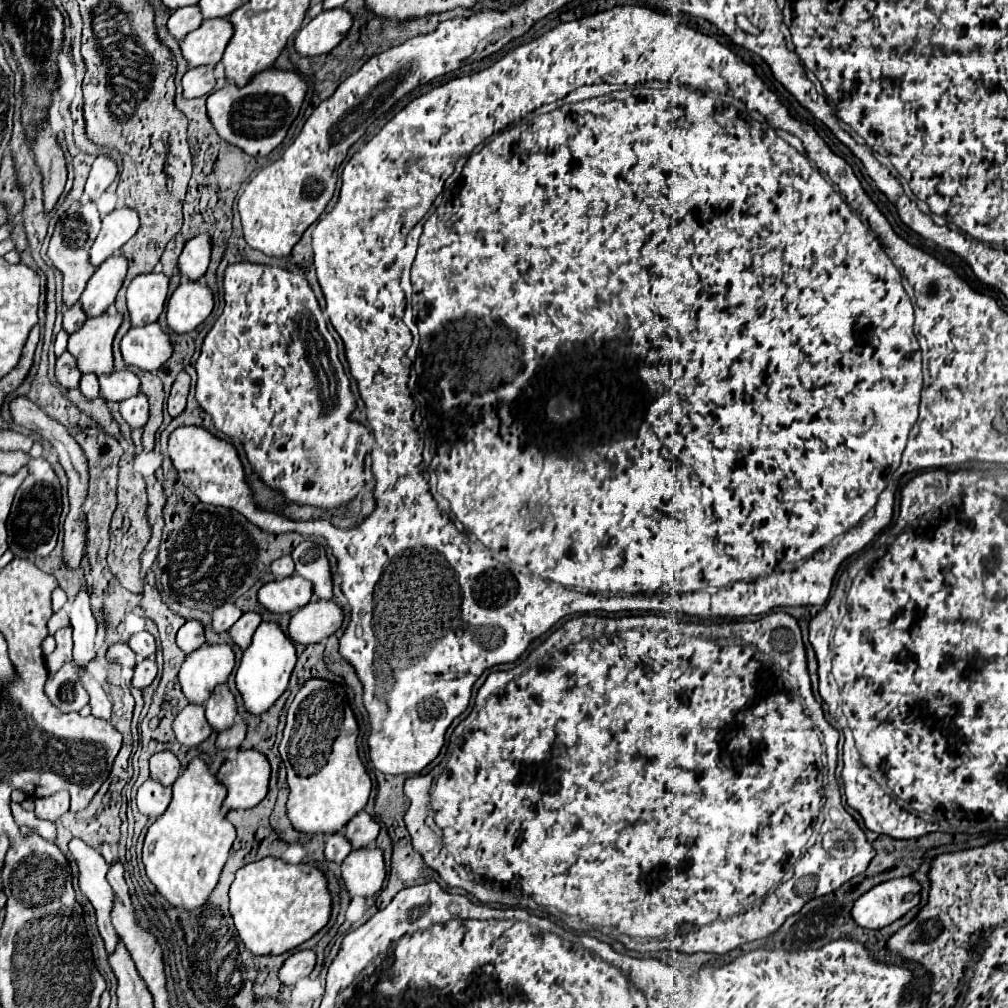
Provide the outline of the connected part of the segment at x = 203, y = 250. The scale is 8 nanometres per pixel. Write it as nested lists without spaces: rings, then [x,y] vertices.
[[[199,235],[195,239],[191,239],[179,259],[177,259],[177,267],[181,273],[181,279],[191,279],[191,281],[199,281],[209,265],[209,255],[211,255],[211,243],[209,243],[209,235]]]

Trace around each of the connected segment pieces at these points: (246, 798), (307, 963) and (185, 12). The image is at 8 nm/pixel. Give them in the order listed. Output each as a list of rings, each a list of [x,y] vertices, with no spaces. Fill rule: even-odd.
[[[237,751],[217,771],[219,783],[227,787],[227,797],[221,807],[221,815],[231,809],[251,809],[263,801],[269,789],[271,767],[259,751]]]
[[[295,951],[279,969],[279,979],[283,985],[295,985],[301,977],[307,977],[315,967],[315,951]]]
[[[191,5],[191,7],[175,9],[167,21],[167,29],[177,41],[181,41],[189,31],[197,29],[201,25],[201,21],[203,21],[203,17],[201,17],[199,7]]]

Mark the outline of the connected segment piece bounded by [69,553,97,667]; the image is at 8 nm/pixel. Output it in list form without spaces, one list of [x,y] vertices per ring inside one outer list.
[[[87,553],[83,555],[83,569],[81,571],[83,571],[83,577],[85,577],[85,585],[75,595],[69,617],[71,617],[73,641],[75,641],[73,661],[79,667],[85,667],[95,657],[95,633],[97,633],[97,619],[91,611],[91,587],[87,583],[87,577],[91,573]]]

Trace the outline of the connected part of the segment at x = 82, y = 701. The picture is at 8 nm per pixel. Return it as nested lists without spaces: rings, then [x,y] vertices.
[[[63,665],[57,673],[47,677],[45,693],[49,701],[59,709],[73,709],[81,711],[89,703],[89,695],[79,683],[79,677],[73,671],[73,665]]]

